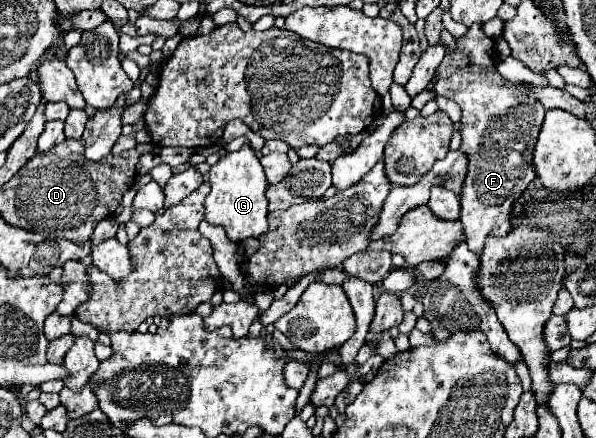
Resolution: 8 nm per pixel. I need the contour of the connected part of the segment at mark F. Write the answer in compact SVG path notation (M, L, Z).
M470 26L468 34L458 40L458 52L448 54L444 62L436 70L438 80L434 84L436 94L454 100L462 108L460 118L460 132L462 132L462 150L468 154L468 174L462 190L462 212L460 222L464 226L466 244L474 254L484 250L484 242L488 236L508 236L510 232L510 208L516 198L526 190L526 186L534 180L536 172L532 168L532 148L538 138L538 130L544 120L544 106L530 98L518 84L504 80L496 72L496 54L494 54L494 40L488 38L482 26Z

